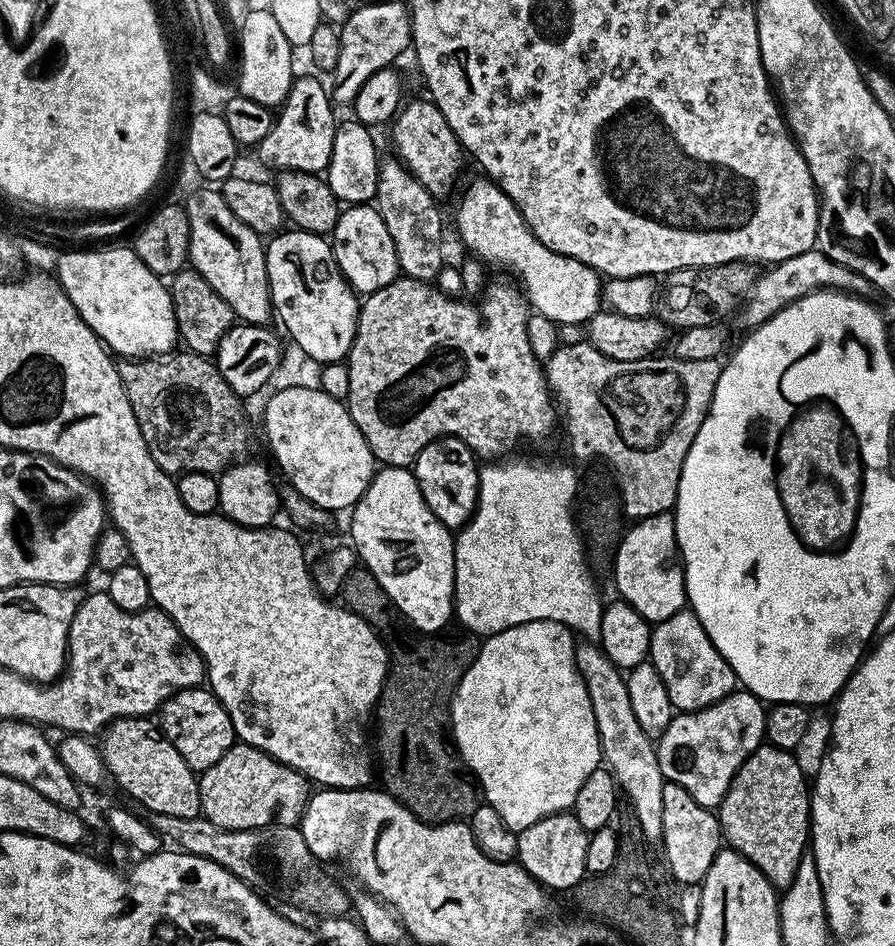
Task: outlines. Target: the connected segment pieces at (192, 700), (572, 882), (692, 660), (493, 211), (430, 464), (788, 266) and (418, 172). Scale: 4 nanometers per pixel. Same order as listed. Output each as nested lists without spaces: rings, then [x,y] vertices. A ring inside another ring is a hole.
[[[204,686],[175,692],[160,707],[158,727],[174,746],[174,750],[178,750],[182,758],[186,758],[188,765],[197,774],[218,762],[236,740],[236,731],[230,722],[230,714],[226,714],[220,699]]]
[[[571,811],[555,812],[554,815],[542,818],[534,822],[534,826],[526,826],[526,830],[519,832],[515,859],[545,889],[572,890],[585,879],[588,872],[586,846],[589,835],[582,822],[578,822],[578,818]]]
[[[691,610],[674,614],[653,627],[648,660],[658,670],[662,682],[666,682],[666,694],[670,694],[673,709],[680,712],[708,708],[729,696],[738,684],[734,670]]]
[[[479,179],[469,182],[456,208],[456,228],[460,231],[461,242],[472,248],[471,255],[485,265],[508,267],[522,285],[529,305],[535,311],[537,308],[546,319],[553,320],[553,325],[587,325],[588,319],[602,308],[600,273],[574,258],[542,246],[542,242],[538,242],[538,238],[528,228],[518,206],[510,202],[500,186],[490,179]]]
[[[453,436],[438,437],[416,455],[414,471],[422,498],[426,498],[426,506],[434,510],[434,518],[438,518],[438,522],[459,530],[472,521],[480,489],[480,468],[476,453],[468,449],[466,442]]]
[[[813,250],[794,254],[794,258],[786,258],[761,271],[756,278],[756,285],[748,293],[743,305],[745,329],[751,330],[764,324],[788,304],[792,304],[800,296],[817,290],[839,290],[851,292],[861,298],[867,297],[870,285],[865,276],[860,276],[854,270],[834,262],[825,252]],[[768,271],[768,272],[764,272]]]
[[[409,99],[401,107],[391,121],[392,144],[396,147],[395,155],[398,157],[414,179],[422,184],[435,198],[448,196],[452,192],[452,187],[456,184],[456,175],[460,172],[460,167],[466,161],[466,153],[460,147],[460,139],[450,130],[446,118],[442,118],[442,110],[433,104],[431,99],[424,100]]]

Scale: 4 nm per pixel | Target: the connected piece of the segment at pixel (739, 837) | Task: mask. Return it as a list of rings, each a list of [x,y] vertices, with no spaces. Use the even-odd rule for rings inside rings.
[[[787,748],[754,749],[734,774],[718,809],[723,843],[754,862],[777,890],[794,882],[798,862],[810,844],[810,780],[804,777],[799,762],[792,756],[795,755]]]

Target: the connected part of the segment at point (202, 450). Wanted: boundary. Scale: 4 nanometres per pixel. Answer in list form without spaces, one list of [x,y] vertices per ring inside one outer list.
[[[190,351],[170,354],[166,357],[124,358],[117,363],[119,377],[130,401],[134,418],[138,421],[142,436],[146,438],[151,457],[159,468],[171,476],[185,472],[219,475],[225,468],[243,459],[250,446],[250,426],[242,406],[243,401],[227,386],[221,372],[209,358],[194,355]]]

